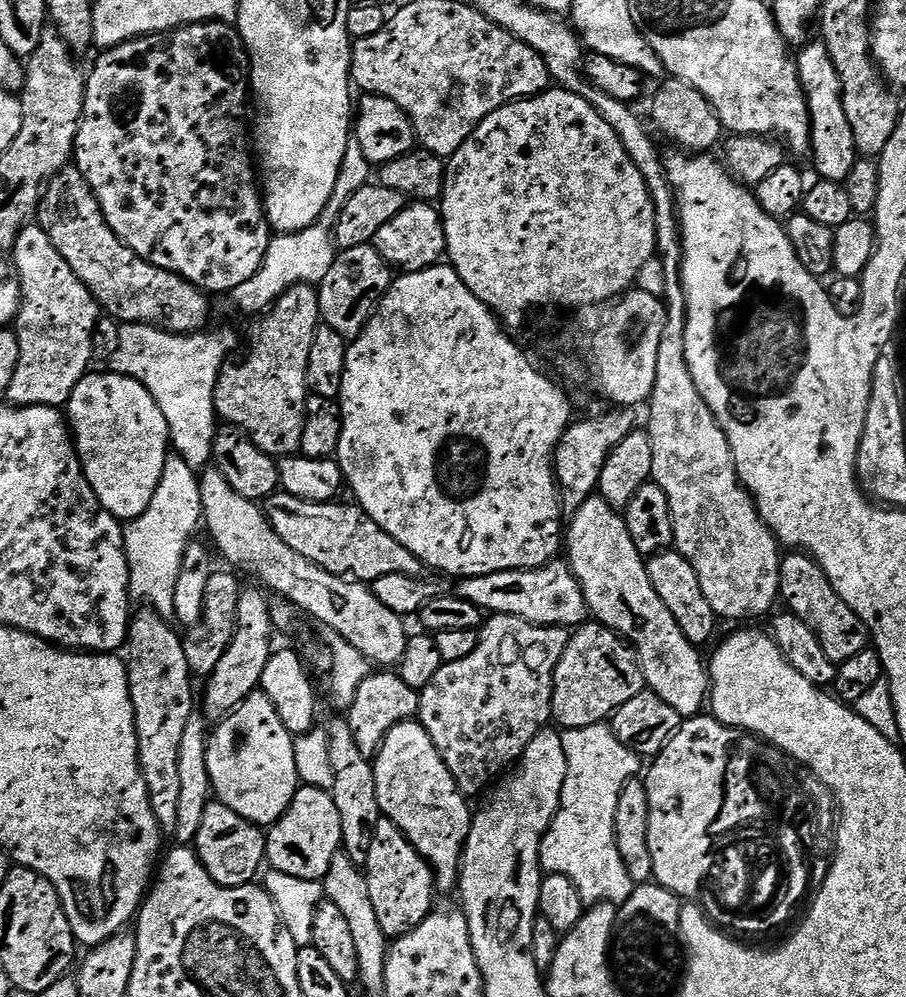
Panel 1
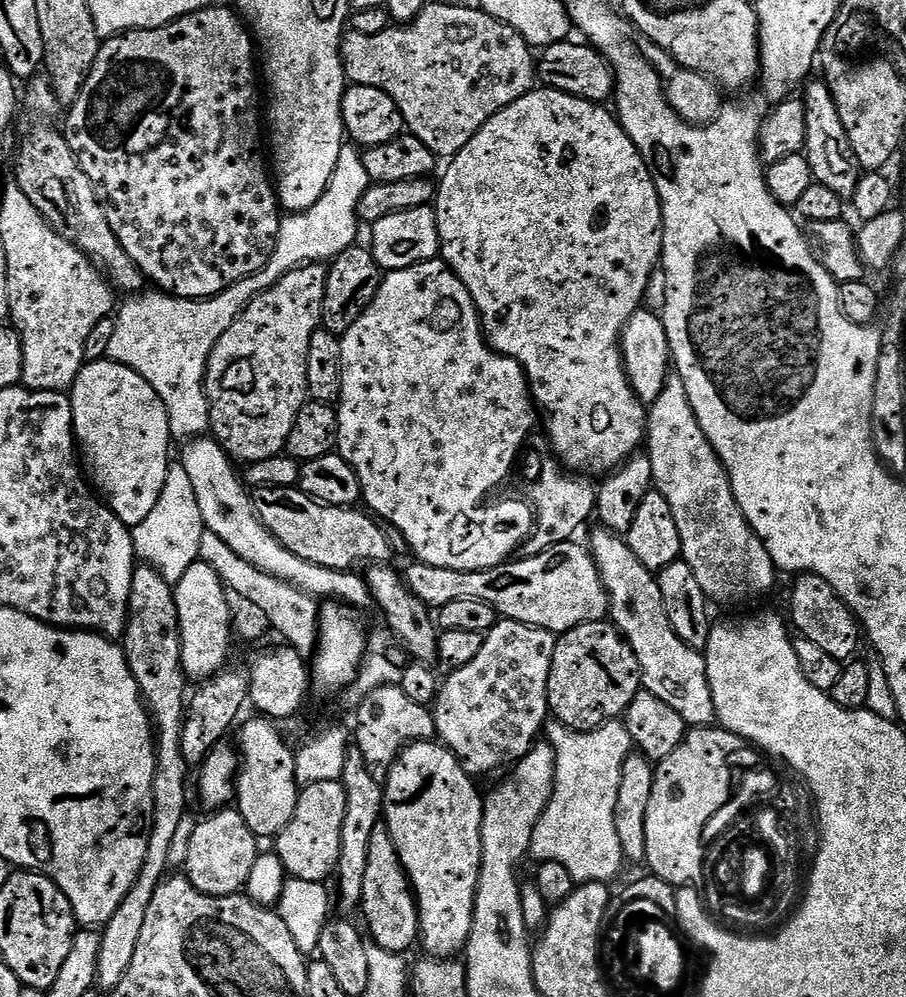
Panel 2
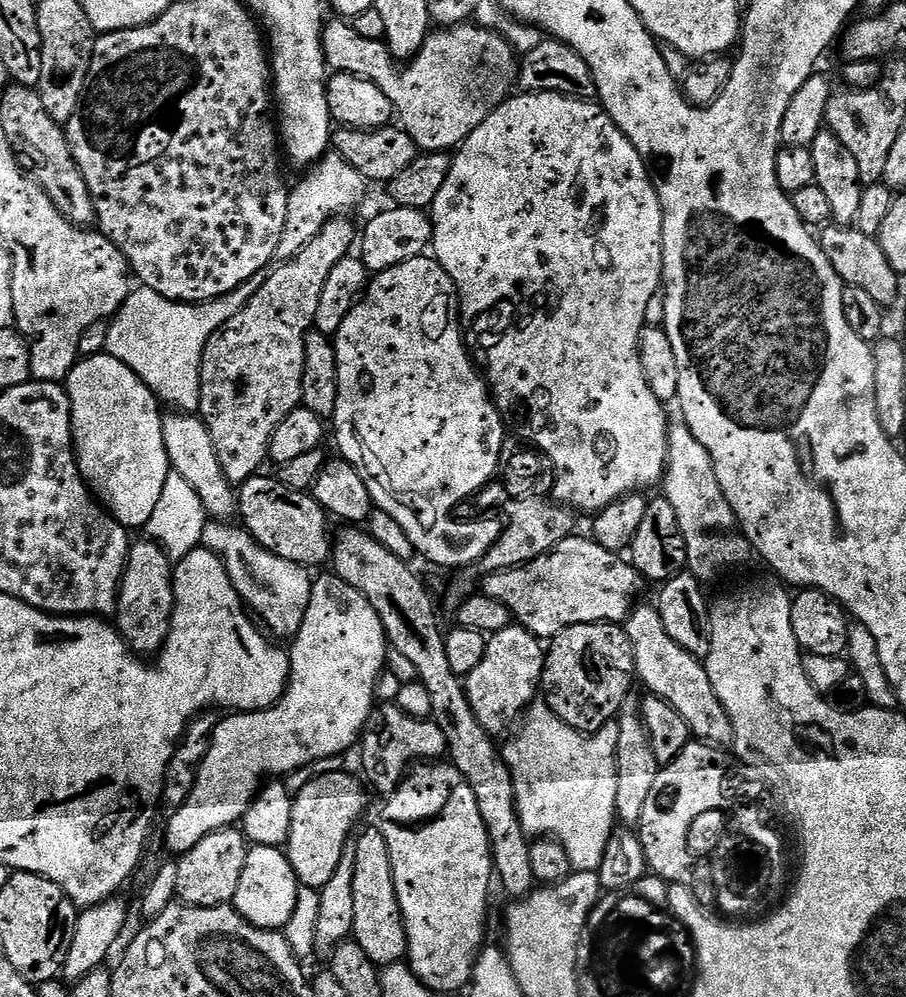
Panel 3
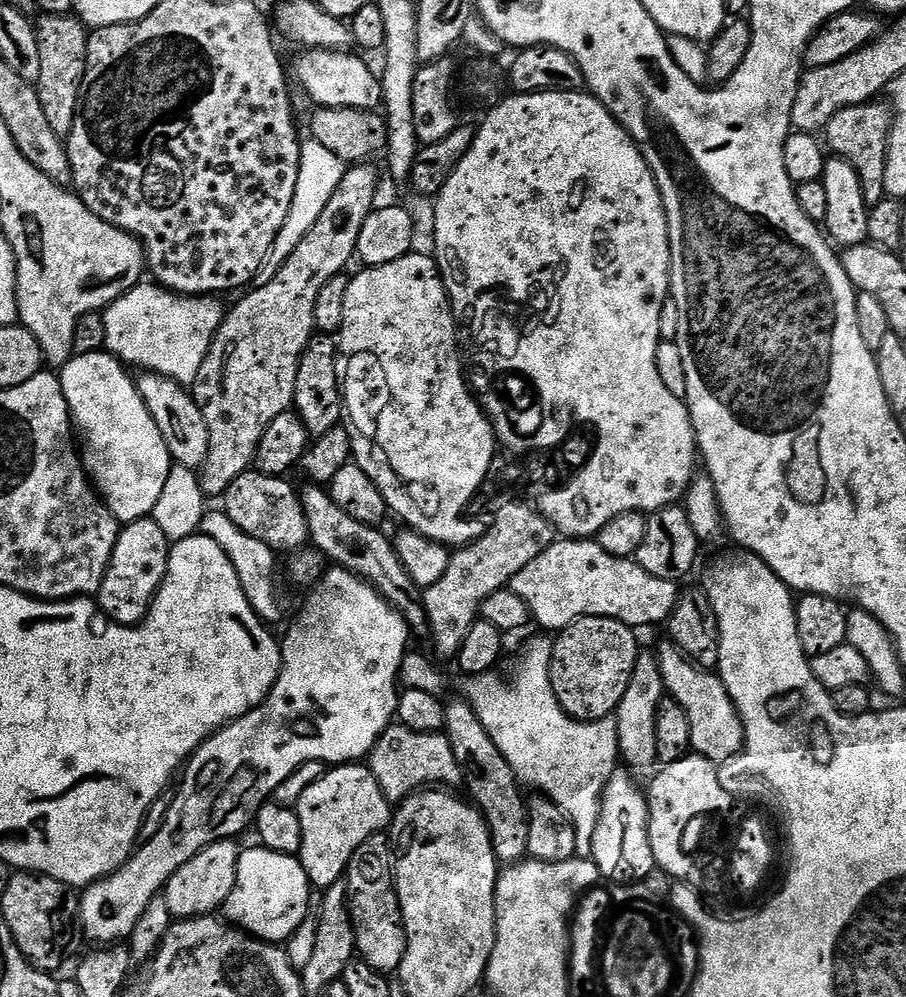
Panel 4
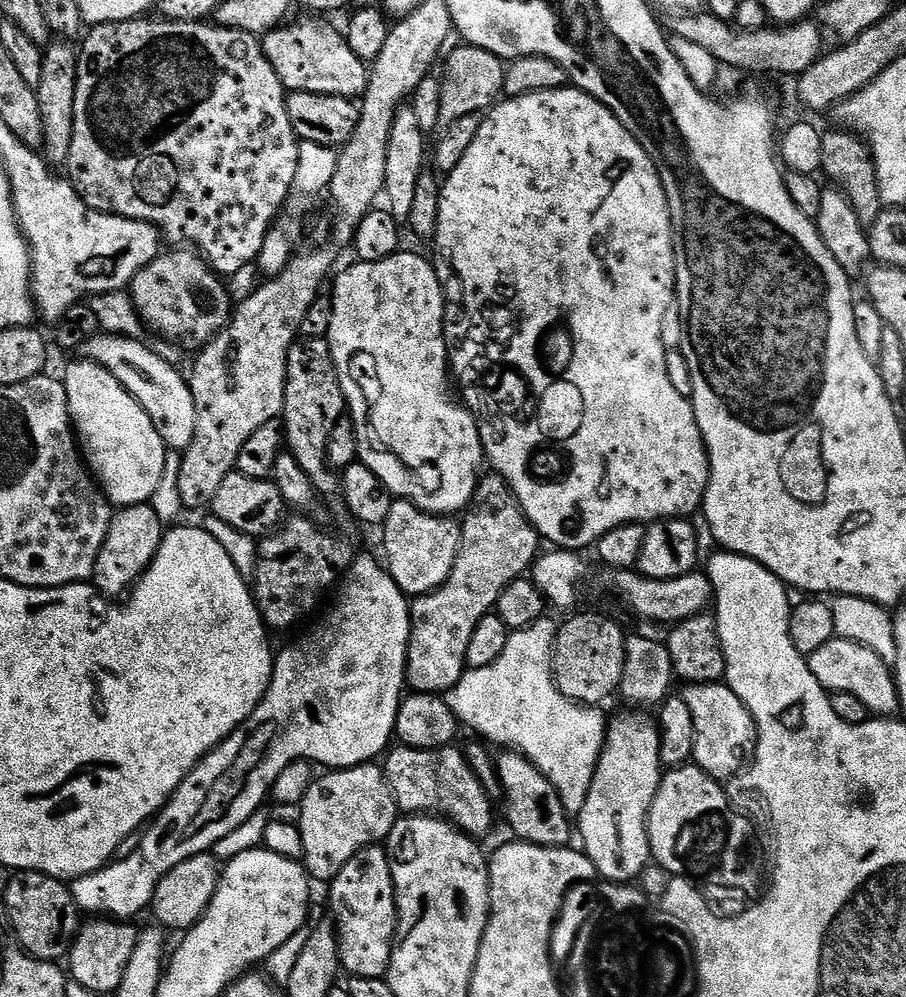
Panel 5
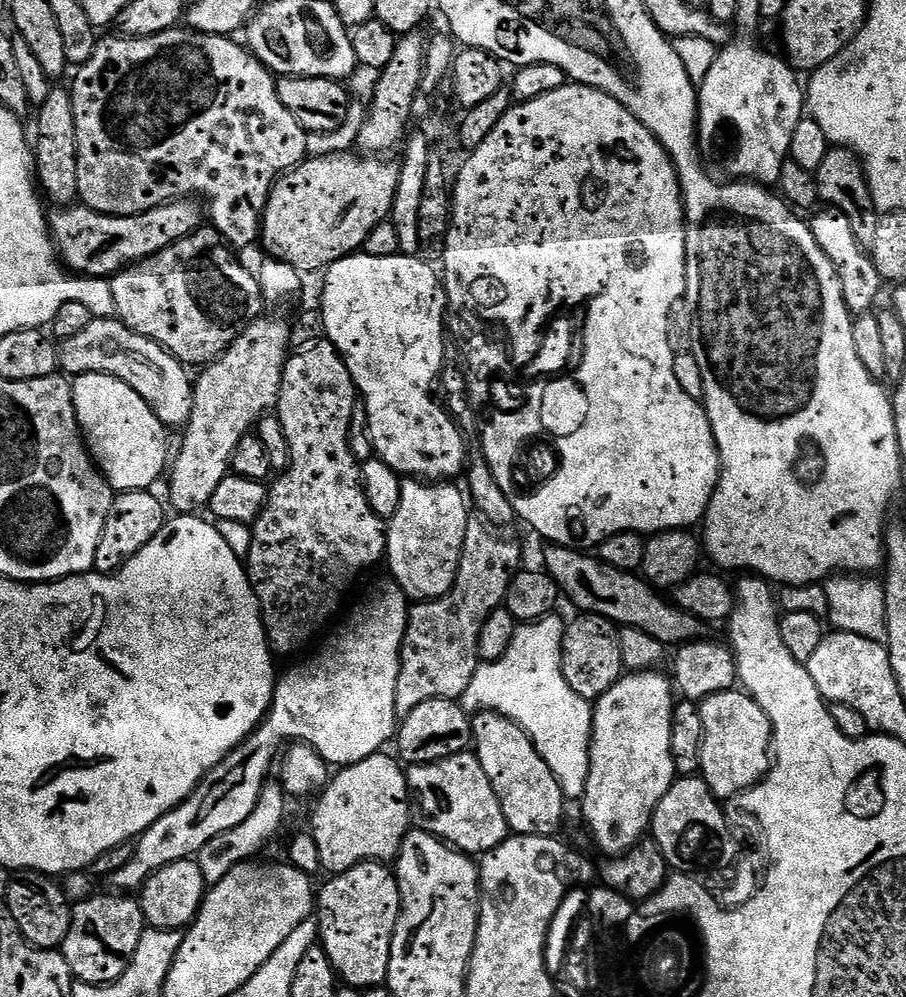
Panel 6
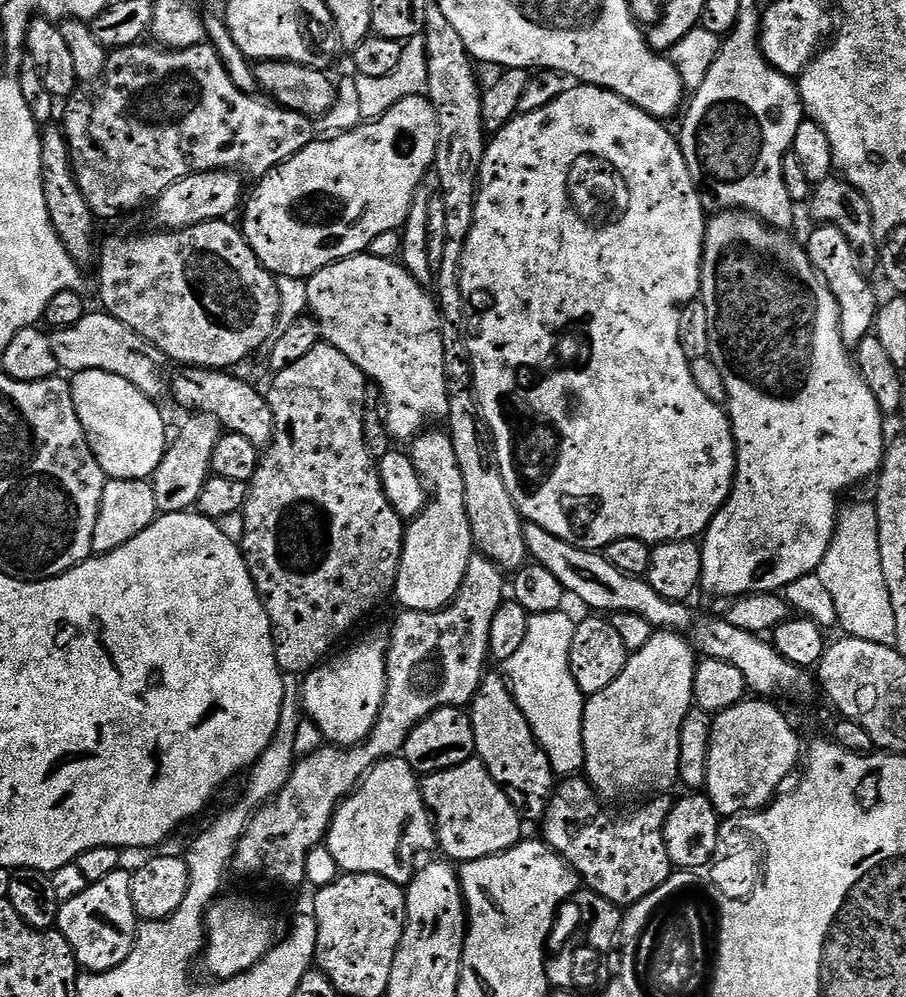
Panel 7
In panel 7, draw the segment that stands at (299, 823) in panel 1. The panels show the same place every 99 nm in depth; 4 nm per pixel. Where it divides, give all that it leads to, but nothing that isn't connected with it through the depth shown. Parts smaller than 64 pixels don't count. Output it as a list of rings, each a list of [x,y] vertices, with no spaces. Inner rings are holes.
[[[397,754],[394,756],[388,756],[384,760],[379,760],[377,764],[370,769],[364,776],[364,779],[360,781],[355,792],[351,796],[345,796],[340,801],[340,806],[337,808],[336,813],[332,816],[332,824],[328,827],[328,834],[326,837],[326,846],[330,850],[330,854],[334,854],[334,862],[338,862],[341,873],[347,874],[349,872],[357,872],[358,874],[378,874],[382,878],[386,878],[390,882],[401,886],[407,886],[412,881],[412,877],[416,875],[418,871],[418,863],[416,859],[419,858],[423,852],[428,852],[431,848],[437,847],[436,843],[436,826],[432,822],[432,814],[428,811],[428,807],[424,804],[424,795],[420,793],[420,780],[417,773],[412,771],[410,762],[404,760],[403,755]]]

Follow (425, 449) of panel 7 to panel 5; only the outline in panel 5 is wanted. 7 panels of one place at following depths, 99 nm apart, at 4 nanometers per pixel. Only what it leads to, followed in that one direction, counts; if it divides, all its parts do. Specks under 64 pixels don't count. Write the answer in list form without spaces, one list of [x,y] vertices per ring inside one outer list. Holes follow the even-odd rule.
[[[393,499],[390,514],[382,526],[388,573],[409,598],[434,592],[450,578],[460,549],[460,524],[447,516],[424,512],[408,500]]]

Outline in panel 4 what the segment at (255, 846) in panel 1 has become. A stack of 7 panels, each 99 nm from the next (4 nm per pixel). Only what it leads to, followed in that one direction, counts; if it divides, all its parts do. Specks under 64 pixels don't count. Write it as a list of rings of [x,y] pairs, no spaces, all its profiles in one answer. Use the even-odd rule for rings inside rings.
[[[219,840],[206,846],[186,866],[182,866],[165,884],[163,898],[170,906],[170,914],[176,920],[193,920],[199,916],[211,916],[219,913],[234,888],[238,877],[238,862],[241,849],[236,848],[237,841]]]

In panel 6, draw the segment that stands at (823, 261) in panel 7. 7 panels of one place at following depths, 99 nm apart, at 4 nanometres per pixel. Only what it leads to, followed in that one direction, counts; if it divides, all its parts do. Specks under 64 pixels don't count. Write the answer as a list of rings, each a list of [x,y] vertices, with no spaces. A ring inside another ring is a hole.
[[[825,207],[820,211],[817,211],[811,217],[813,220],[810,220],[814,242],[818,242],[818,246],[822,246],[822,254],[826,254],[826,258],[830,258],[830,266],[834,266],[834,270],[838,274],[838,282],[842,286],[842,298],[846,302],[848,311],[853,314],[871,313],[875,309],[872,307],[875,306],[876,299],[880,296],[880,288],[885,287],[884,279],[878,274],[869,249],[861,246],[858,238],[854,238],[854,229],[851,228],[846,214],[830,207]]]

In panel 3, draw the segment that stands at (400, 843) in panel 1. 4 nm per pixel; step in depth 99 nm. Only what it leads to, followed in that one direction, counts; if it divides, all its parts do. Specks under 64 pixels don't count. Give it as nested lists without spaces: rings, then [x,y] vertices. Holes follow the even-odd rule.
[[[372,826],[355,837],[354,858],[354,930],[356,944],[366,950],[370,962],[378,966],[401,963],[408,955],[408,935],[400,912],[398,894],[394,890],[394,874],[390,866],[390,850],[379,827]]]

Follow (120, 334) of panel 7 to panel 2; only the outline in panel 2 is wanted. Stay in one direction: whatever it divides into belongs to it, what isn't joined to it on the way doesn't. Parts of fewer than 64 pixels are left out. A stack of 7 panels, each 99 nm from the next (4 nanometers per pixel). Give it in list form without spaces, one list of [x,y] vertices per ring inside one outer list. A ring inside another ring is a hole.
[[[197,438],[187,441],[181,448],[184,449],[178,456],[178,463],[185,468],[190,478],[205,529],[213,531],[239,558],[282,582],[292,584],[299,592],[305,592],[313,598],[338,600],[356,610],[372,604],[368,581],[363,575],[355,576],[357,573],[352,570],[339,572],[314,562],[306,562],[298,558],[298,554],[290,554],[290,550],[282,547],[278,538],[274,538],[274,534],[270,534],[270,530],[260,523],[249,489],[242,483],[241,473],[240,476],[236,473],[237,465],[216,439]]]

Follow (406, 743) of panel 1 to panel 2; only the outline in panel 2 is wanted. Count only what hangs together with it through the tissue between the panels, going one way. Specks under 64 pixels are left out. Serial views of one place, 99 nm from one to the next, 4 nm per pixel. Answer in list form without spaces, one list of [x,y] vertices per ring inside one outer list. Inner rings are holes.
[[[419,740],[417,744],[409,744],[400,757],[394,762],[387,780],[382,787],[384,790],[384,806],[382,809],[382,824],[387,828],[390,838],[396,847],[398,858],[404,867],[404,873],[412,882],[412,890],[416,893],[416,905],[420,911],[420,939],[419,943],[429,957],[452,958],[465,951],[470,930],[474,922],[474,906],[476,905],[476,891],[478,890],[478,878],[480,877],[480,863],[482,862],[482,818],[484,817],[484,796],[476,789],[477,781],[469,776],[465,768],[460,765],[458,758],[453,754],[452,749],[444,747],[439,742]]]

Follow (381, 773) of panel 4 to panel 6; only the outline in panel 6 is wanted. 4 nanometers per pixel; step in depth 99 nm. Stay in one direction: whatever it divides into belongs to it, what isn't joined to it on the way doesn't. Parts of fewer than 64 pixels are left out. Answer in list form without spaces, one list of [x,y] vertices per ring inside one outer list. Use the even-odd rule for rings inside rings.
[[[475,751],[459,752],[429,764],[413,764],[407,774],[415,807],[418,812],[420,807],[424,815],[423,831],[473,858],[483,857],[485,852],[508,839],[510,829],[502,812],[502,802],[494,794],[494,786],[490,786],[490,778],[486,778],[486,770],[482,770]]]

